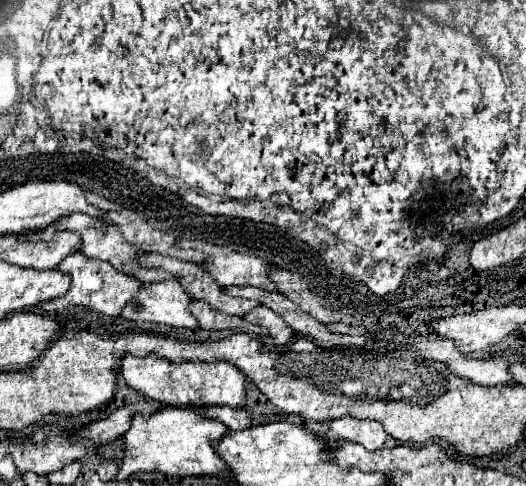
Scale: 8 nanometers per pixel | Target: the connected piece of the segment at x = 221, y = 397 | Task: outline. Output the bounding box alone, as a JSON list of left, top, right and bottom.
[120,355,246,409]

